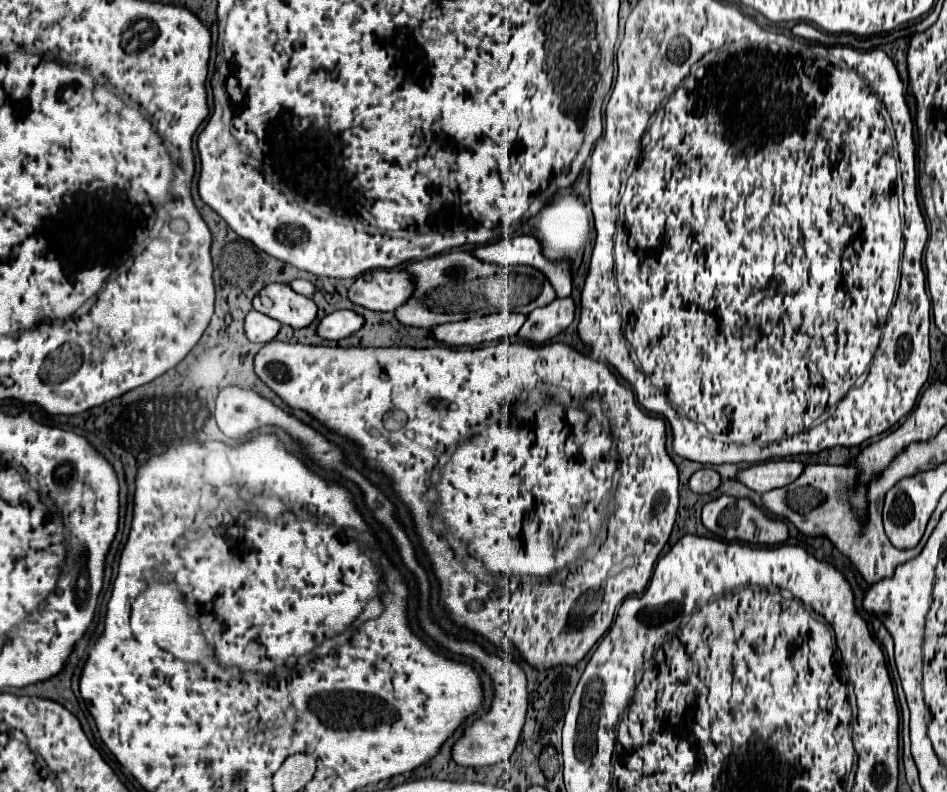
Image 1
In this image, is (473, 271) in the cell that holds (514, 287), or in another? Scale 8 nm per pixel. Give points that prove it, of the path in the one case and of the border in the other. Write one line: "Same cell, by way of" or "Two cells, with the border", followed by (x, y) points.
Same cell, by way of (470, 283)

